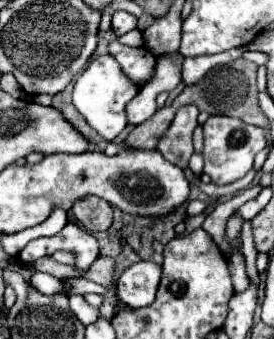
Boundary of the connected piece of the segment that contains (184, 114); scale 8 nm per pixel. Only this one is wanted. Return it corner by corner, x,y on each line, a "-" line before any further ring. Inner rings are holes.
195,105
181,107
177,111
169,131
165,133
165,137
157,145
157,151
163,153
163,157
167,161
171,161
173,165
177,165
181,169
187,167
189,157
193,155
191,135
193,135
193,129
199,125
197,115
199,115
199,109

